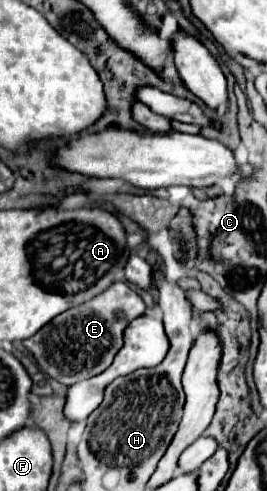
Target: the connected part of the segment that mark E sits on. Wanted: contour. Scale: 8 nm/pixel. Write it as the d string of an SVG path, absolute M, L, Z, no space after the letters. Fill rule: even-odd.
M115 282L93 300L69 308L53 318L35 336L23 340L23 346L35 356L39 368L47 376L65 386L71 386L79 380L101 374L123 346L123 330L127 324L145 312L147 306L141 296L133 292L125 282Z

